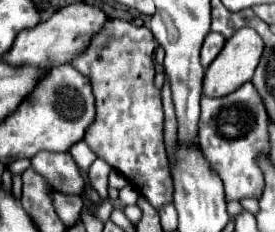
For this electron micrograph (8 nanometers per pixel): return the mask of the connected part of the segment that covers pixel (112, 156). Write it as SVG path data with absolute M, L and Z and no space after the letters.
M107 19L91 37L89 47L71 59L71 65L91 81L95 95L97 115L85 131L85 143L159 209L173 201L173 181L163 141L161 93L153 85L155 47L155 37L145 25L137 27L123 19Z

